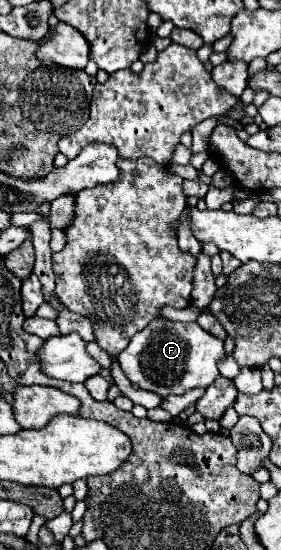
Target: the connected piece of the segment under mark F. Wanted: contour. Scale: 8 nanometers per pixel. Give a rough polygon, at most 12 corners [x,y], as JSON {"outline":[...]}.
{"outline":[[157,319],[117,359],[133,385],[167,397],[209,387],[223,341]]}

